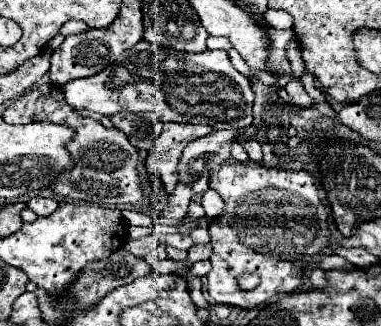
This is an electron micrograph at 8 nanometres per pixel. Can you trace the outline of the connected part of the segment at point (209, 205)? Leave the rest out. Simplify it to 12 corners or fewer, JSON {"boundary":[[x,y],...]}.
{"boundary":[[215,190],[203,194],[201,206],[207,216],[223,212],[223,198]]}

